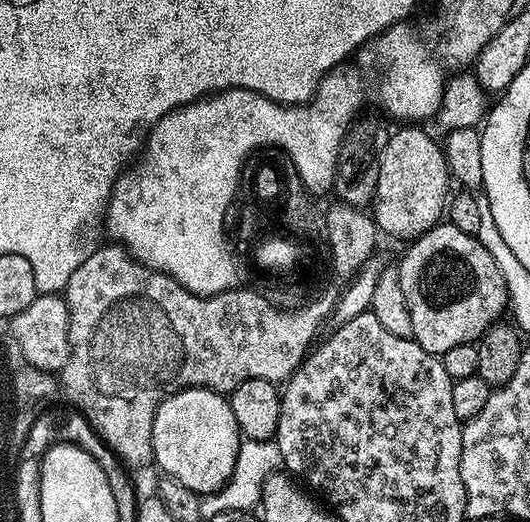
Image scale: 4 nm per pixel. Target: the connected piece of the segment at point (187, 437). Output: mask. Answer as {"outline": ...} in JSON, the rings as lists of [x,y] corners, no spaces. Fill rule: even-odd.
{"outline":[[[194,387],[172,394],[158,406],[153,418],[153,452],[156,466],[160,466],[167,477],[177,481],[199,496],[214,494],[226,485],[235,470],[236,456],[242,437],[232,414],[229,399],[219,391]]]}

